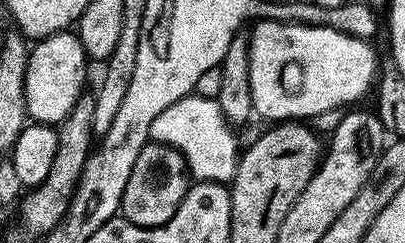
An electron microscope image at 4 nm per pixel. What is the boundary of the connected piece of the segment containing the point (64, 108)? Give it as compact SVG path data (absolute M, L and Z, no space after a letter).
M72 30L60 31L32 44L25 61L25 84L23 85L23 111L33 123L59 125L71 113L81 98L85 83L87 56L83 45Z

